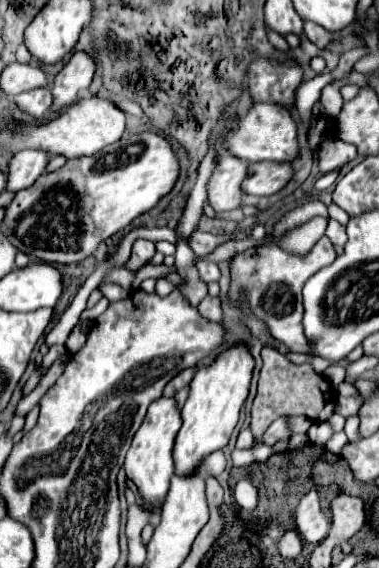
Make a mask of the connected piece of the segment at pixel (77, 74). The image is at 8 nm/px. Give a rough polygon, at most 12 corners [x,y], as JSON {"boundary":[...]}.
{"boundary":[[73,53],[57,73],[51,111],[59,113],[89,87],[95,63]]}

